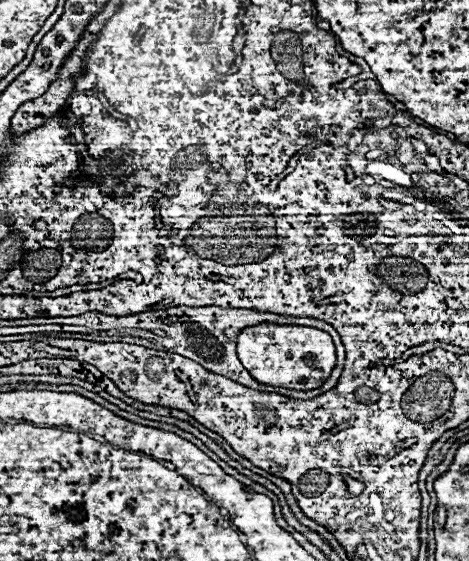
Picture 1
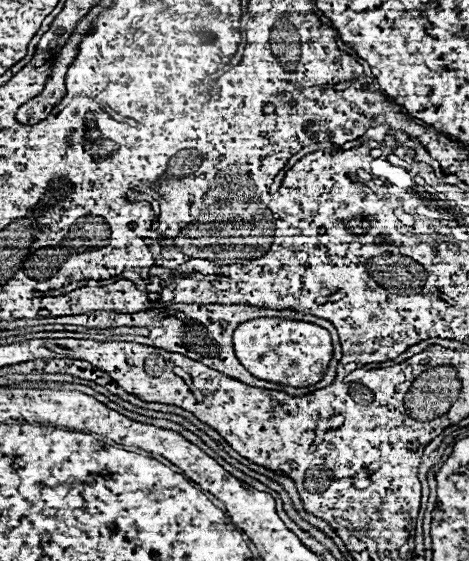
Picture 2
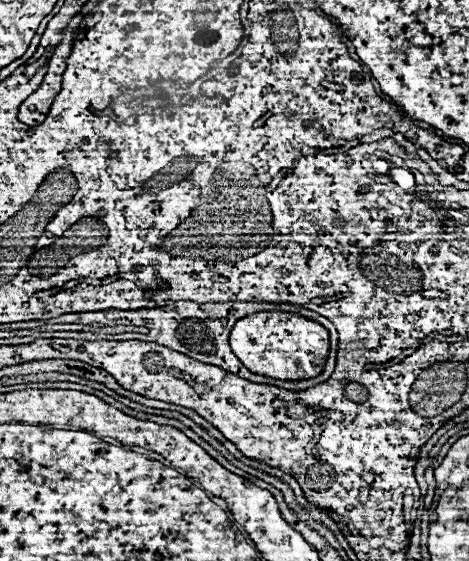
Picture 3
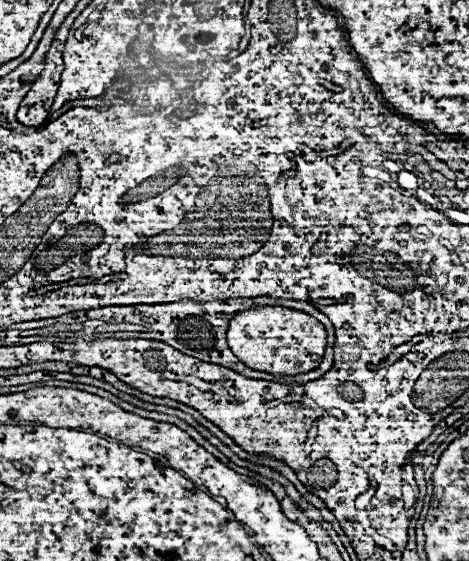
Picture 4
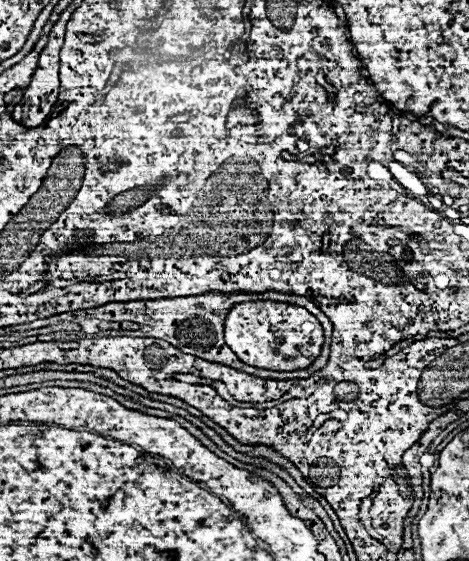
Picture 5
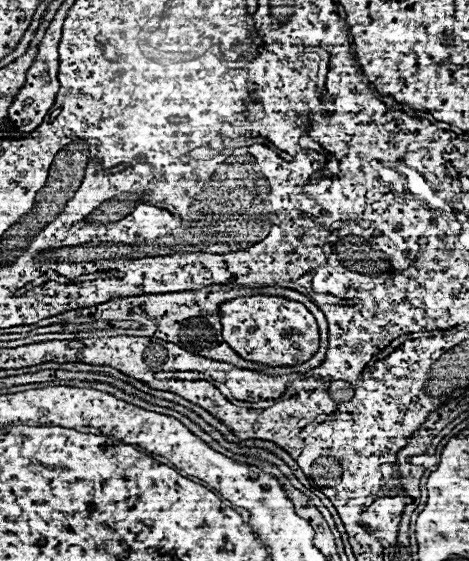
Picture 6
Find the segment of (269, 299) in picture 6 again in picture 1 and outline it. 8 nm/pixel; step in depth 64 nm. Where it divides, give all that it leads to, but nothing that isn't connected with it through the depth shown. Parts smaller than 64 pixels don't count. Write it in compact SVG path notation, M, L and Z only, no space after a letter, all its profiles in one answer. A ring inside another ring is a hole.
M260 324L244 328L238 336L238 358L254 380L290 390L314 390L322 386L336 366L336 350L330 334L308 326Z

